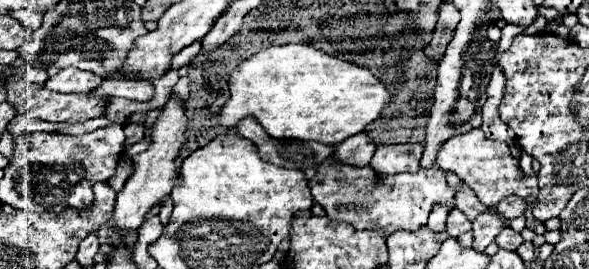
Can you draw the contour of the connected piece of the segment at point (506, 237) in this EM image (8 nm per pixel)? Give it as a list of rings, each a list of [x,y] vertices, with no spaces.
[[[506,227],[506,229],[502,229],[502,231],[500,231],[500,235],[496,237],[496,243],[498,243],[498,247],[500,247],[500,249],[516,251],[516,249],[524,243],[524,239],[522,239],[522,235],[520,235],[520,233],[516,233],[514,229]]]

